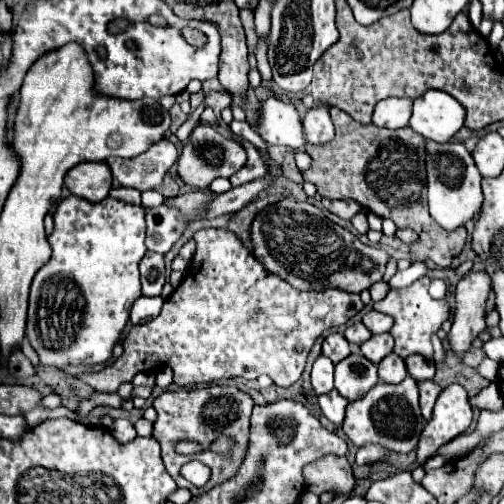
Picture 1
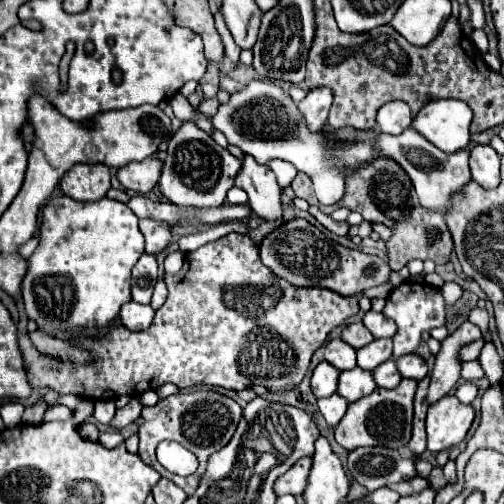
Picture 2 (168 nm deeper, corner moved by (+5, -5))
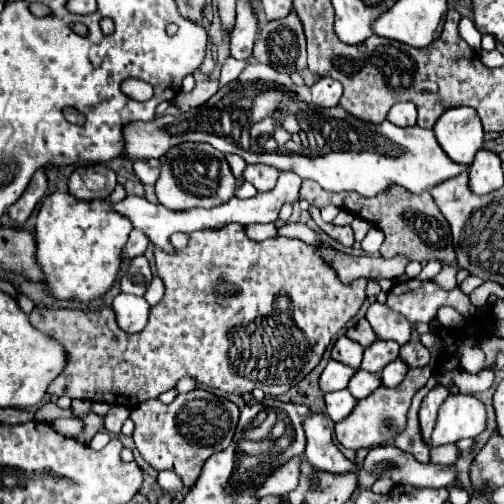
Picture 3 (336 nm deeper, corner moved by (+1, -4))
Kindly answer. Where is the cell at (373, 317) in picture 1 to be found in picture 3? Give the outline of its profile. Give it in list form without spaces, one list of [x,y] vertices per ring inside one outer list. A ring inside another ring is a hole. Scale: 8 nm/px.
[[[373,303],[367,311],[367,321],[373,327],[379,339],[393,339],[399,345],[405,345],[411,337],[411,327],[403,315],[397,315],[387,305]]]

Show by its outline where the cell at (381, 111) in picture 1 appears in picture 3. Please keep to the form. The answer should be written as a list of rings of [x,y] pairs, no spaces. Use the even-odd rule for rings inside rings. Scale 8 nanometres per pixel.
[[[397,103],[389,109],[387,121],[397,127],[413,127],[417,123],[417,109],[413,103]]]

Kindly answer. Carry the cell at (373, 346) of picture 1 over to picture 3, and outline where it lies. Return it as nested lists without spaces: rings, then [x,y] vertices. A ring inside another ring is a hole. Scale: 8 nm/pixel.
[[[375,341],[373,345],[369,345],[365,349],[363,355],[363,363],[361,369],[369,371],[369,373],[379,373],[387,363],[395,361],[399,355],[399,345],[393,341]]]

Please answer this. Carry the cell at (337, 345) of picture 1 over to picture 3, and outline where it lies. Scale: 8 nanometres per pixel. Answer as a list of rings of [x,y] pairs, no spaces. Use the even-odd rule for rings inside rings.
[[[343,335],[343,337],[339,337],[335,341],[331,357],[335,361],[339,361],[339,363],[345,363],[345,365],[349,365],[353,369],[359,369],[361,359],[363,359],[363,347],[357,341],[353,341],[353,339]]]

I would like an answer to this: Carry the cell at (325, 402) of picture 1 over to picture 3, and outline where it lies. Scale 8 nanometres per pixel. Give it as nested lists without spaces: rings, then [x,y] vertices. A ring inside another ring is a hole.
[[[341,389],[341,391],[335,391],[335,393],[325,393],[325,413],[337,423],[337,421],[343,421],[355,407],[357,399],[347,391],[347,389]]]

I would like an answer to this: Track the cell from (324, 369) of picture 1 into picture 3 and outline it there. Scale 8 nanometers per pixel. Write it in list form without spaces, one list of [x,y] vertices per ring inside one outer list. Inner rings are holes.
[[[329,361],[327,367],[323,369],[321,373],[321,379],[319,379],[319,387],[323,393],[329,393],[329,391],[341,391],[347,387],[349,379],[353,377],[355,369],[351,367],[345,367],[343,363],[337,363],[337,361]]]

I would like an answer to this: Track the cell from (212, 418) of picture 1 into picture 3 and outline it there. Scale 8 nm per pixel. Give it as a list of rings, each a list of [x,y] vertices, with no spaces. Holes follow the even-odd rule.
[[[193,389],[189,393],[179,393],[169,405],[159,399],[149,399],[131,411],[131,419],[135,421],[133,441],[141,457],[157,471],[177,471],[185,487],[191,489],[205,459],[229,447],[239,421],[239,407],[225,397]]]

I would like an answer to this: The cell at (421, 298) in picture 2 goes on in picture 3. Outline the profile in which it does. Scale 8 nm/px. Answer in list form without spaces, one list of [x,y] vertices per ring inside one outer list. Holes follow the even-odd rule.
[[[409,279],[393,285],[393,289],[387,293],[387,307],[405,315],[413,329],[417,323],[431,323],[443,305],[457,307],[463,317],[475,315],[475,305],[465,293],[461,293],[459,287],[445,291],[433,281]]]

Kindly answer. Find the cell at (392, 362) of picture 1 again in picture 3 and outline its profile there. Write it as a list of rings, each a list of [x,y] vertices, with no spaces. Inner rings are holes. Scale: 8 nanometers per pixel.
[[[395,359],[393,363],[385,365],[385,369],[381,371],[381,381],[385,387],[397,387],[397,383],[401,383],[407,375],[407,365],[401,359]]]

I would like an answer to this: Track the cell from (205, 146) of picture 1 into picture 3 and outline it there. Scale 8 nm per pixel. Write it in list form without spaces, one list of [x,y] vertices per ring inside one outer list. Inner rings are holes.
[[[181,143],[167,151],[163,165],[161,165],[161,177],[155,183],[155,193],[161,205],[173,211],[183,211],[189,207],[215,207],[225,201],[229,201],[235,193],[237,179],[231,173],[231,167],[209,143]]]

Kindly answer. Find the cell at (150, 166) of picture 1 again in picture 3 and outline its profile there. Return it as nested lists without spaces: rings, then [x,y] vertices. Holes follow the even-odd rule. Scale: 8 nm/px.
[[[135,161],[133,163],[133,171],[135,171],[135,177],[143,185],[155,185],[155,181],[159,177],[159,169],[157,167],[149,167],[147,161]]]

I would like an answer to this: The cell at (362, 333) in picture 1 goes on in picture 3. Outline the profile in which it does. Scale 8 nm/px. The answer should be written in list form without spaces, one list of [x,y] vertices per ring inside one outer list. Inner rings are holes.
[[[359,319],[359,323],[357,323],[355,327],[349,327],[349,329],[345,331],[345,335],[347,335],[349,339],[357,341],[357,343],[363,345],[363,347],[369,347],[373,341],[377,341],[377,335],[375,335],[373,329],[369,327],[367,319]]]

